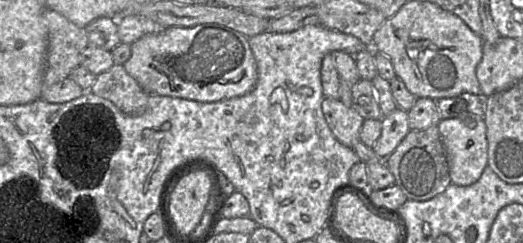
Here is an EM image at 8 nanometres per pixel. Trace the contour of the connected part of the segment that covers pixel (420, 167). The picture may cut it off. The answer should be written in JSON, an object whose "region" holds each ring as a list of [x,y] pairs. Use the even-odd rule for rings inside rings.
{"region":[[[437,126],[410,130],[393,153],[385,159],[385,164],[394,175],[395,184],[409,200],[430,200],[452,183],[447,153]]]}

